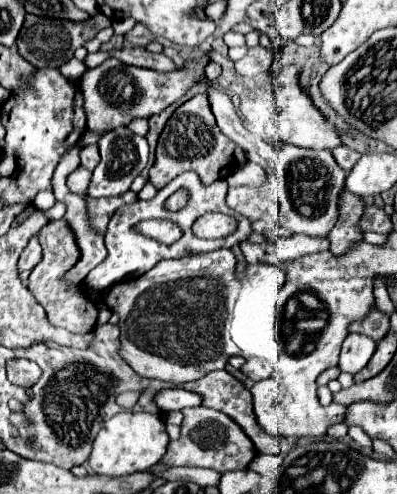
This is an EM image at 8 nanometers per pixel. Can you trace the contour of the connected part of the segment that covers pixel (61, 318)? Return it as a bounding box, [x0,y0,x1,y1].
[29,219,97,333]

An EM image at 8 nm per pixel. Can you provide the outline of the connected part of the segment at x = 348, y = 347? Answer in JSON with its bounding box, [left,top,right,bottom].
[339,333,377,373]

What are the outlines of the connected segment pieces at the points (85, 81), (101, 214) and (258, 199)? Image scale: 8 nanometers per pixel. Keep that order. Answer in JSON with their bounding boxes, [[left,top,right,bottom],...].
[[79,57,209,133],[85,191,137,235],[227,187,265,221]]

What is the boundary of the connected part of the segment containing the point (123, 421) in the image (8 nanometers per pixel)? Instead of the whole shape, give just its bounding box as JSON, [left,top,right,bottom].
[89,411,169,477]

